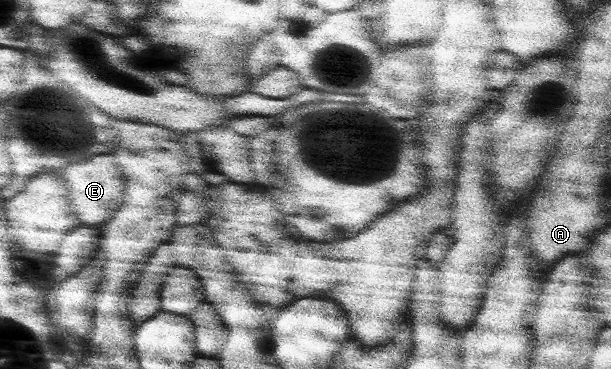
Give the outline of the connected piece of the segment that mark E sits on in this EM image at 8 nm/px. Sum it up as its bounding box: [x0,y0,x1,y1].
[63,154,127,227]

